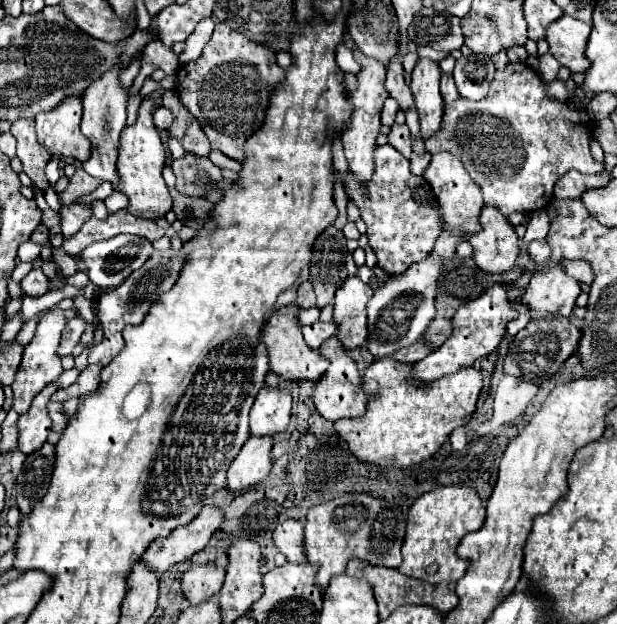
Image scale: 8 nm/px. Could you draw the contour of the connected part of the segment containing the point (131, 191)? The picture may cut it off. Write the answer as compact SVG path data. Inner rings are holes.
M144 100L136 124L122 130L122 138L118 144L118 174L120 174L118 192L122 192L128 198L126 210L146 220L156 220L160 216L166 216L166 212L172 208L172 198L162 178L162 168L166 164L166 150L152 122L152 112L154 112L154 102Z

